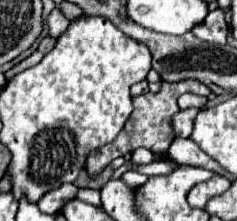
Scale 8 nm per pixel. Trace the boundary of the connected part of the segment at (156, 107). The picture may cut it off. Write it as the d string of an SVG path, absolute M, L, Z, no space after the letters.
M181 80L181 82L163 82L161 90L157 94L143 94L143 96L135 96L133 98L133 114L129 116L127 124L123 126L123 130L119 132L119 136L101 146L99 150L91 152L89 158L87 158L87 172L89 174L99 174L113 158L117 156L125 156L129 152L133 152L135 148L139 146L145 146L145 148L151 148L149 144L153 144L153 152L167 152L171 142L175 140L175 132L171 128L171 118L179 112L179 104L177 104L177 98L185 92L195 92L195 94L201 94L201 96L209 96L211 90L201 84L199 80Z

